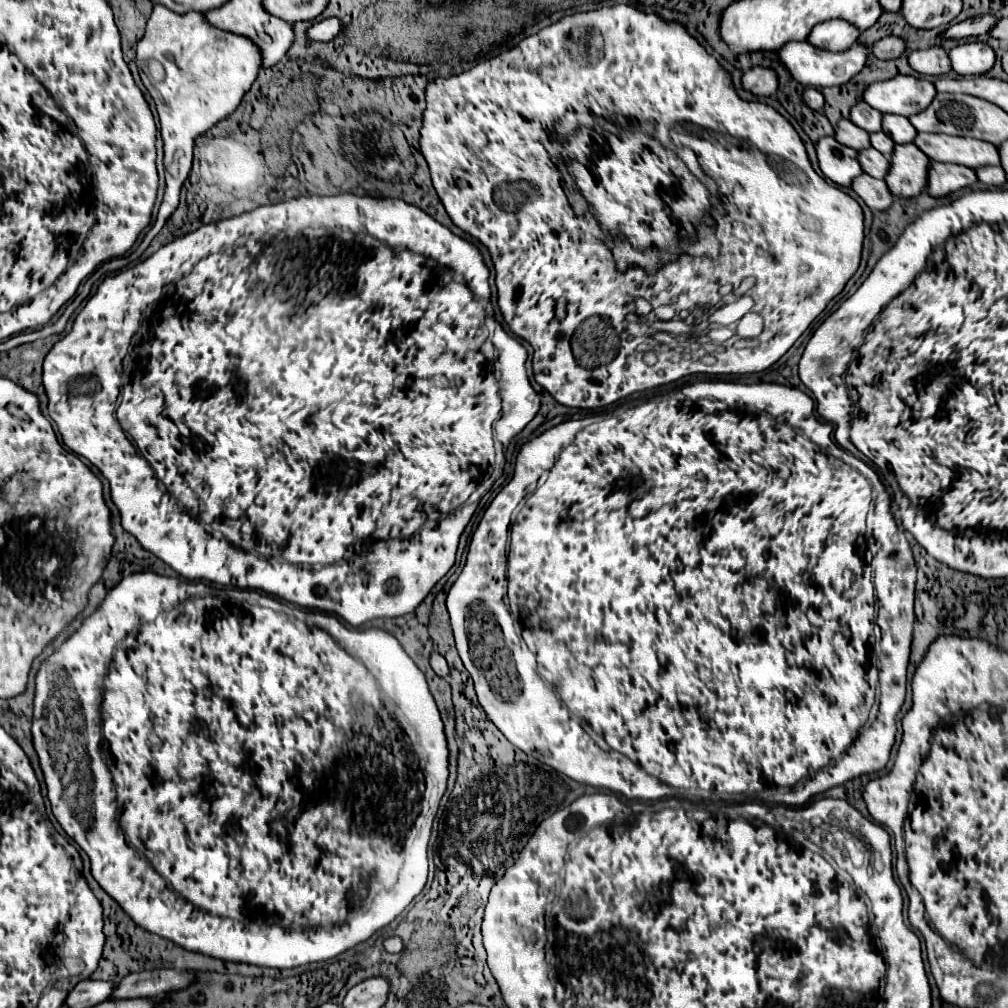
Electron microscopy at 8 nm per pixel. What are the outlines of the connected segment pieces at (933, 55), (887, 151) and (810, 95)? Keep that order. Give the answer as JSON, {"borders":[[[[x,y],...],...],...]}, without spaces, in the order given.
{"borders":[[[[930,47],[930,49],[918,49],[908,55],[908,63],[912,69],[916,69],[922,75],[946,75],[952,71],[948,51],[944,47]]],[[[884,131],[872,133],[872,135],[870,135],[870,143],[872,143],[874,149],[878,149],[880,153],[884,153],[886,157],[890,157],[892,151],[894,151],[894,143],[892,143],[890,135],[884,135]]],[[[808,87],[808,89],[804,91],[804,101],[806,101],[806,105],[808,105],[808,107],[812,107],[812,109],[820,111],[820,109],[822,109],[822,105],[824,105],[824,95],[822,95],[818,89]]]]}

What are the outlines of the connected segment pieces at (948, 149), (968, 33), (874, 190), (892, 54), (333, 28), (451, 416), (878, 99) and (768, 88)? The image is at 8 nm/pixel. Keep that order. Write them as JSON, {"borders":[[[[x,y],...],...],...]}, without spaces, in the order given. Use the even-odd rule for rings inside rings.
{"borders":[[[[918,133],[914,143],[932,159],[942,163],[958,163],[972,169],[982,165],[1000,165],[998,147],[972,137],[952,137],[944,133]]],[[[978,15],[978,17],[970,17],[958,25],[952,25],[948,27],[942,35],[944,37],[954,37],[954,39],[962,39],[962,37],[978,37],[978,35],[984,35],[992,29],[992,23],[996,23],[996,15]]],[[[864,173],[852,181],[852,189],[864,199],[864,203],[872,211],[884,211],[894,201],[894,195],[888,191],[888,185],[884,183],[884,179],[872,179]]],[[[884,37],[880,41],[874,43],[876,47],[872,47],[872,55],[878,59],[898,59],[904,51],[906,51],[906,41],[902,37]]],[[[330,17],[330,19],[324,19],[324,21],[316,23],[316,25],[312,25],[308,29],[308,37],[314,39],[314,41],[332,41],[340,33],[340,29],[342,29],[340,19]]],[[[342,193],[342,195],[332,195],[332,197],[314,197],[312,195],[312,197],[298,197],[298,199],[290,199],[290,201],[260,205],[260,207],[248,211],[248,213],[202,225],[196,231],[192,231],[184,237],[178,237],[172,243],[160,247],[146,261],[142,261],[134,267],[128,267],[128,269],[124,269],[116,275],[108,275],[100,283],[100,287],[96,289],[92,299],[76,315],[72,331],[66,337],[62,337],[58,343],[54,343],[54,347],[50,349],[50,353],[44,359],[42,383],[44,383],[44,391],[48,395],[48,415],[54,419],[54,423],[56,423],[60,435],[62,435],[64,445],[72,453],[86,457],[108,479],[112,501],[120,511],[122,527],[128,533],[132,533],[146,551],[154,553],[158,559],[162,559],[166,565],[170,565],[184,579],[190,581],[206,579],[206,581],[212,581],[212,583],[234,585],[234,587],[240,587],[240,589],[260,589],[260,591],[266,591],[266,593],[274,593],[274,595],[278,595],[286,601],[292,601],[293,604],[304,609],[318,609],[318,611],[326,611],[326,613],[336,613],[336,615],[344,617],[350,625],[362,625],[362,623],[378,619],[378,617],[406,615],[406,613],[414,611],[424,601],[424,597],[430,593],[430,589],[454,565],[458,541],[460,541],[460,535],[462,535],[464,527],[468,525],[470,517],[474,515],[481,498],[491,490],[495,481],[503,473],[505,464],[504,450],[507,449],[511,440],[526,427],[526,423],[534,419],[534,415],[540,409],[540,397],[532,389],[532,385],[528,381],[528,375],[526,375],[526,367],[524,367],[526,349],[522,347],[520,341],[516,341],[519,340],[516,336],[507,333],[494,319],[491,290],[488,287],[490,270],[484,265],[482,255],[480,257],[478,255],[480,255],[480,251],[472,241],[454,235],[450,229],[440,225],[436,219],[432,219],[420,207],[408,205],[402,199],[370,197],[370,195],[360,197],[360,195],[352,195],[352,193]],[[128,345],[130,345],[130,351],[124,359],[124,381],[120,381],[120,373],[122,373],[120,351],[126,351]],[[442,515],[448,515],[448,517],[442,519],[434,529],[424,529],[424,525],[428,521],[438,521]]],[[[896,75],[886,81],[872,83],[864,91],[864,101],[882,111],[894,115],[916,115],[932,103],[936,97],[936,87],[928,79],[916,79],[912,75]]],[[[756,65],[756,67],[752,67],[750,71],[744,73],[742,85],[744,85],[744,89],[748,89],[754,95],[770,97],[778,89],[778,75],[776,75],[776,71],[772,67]]]]}

